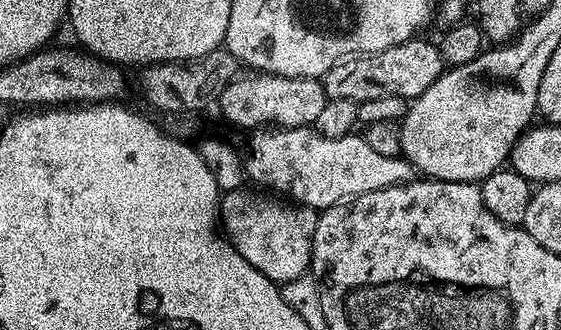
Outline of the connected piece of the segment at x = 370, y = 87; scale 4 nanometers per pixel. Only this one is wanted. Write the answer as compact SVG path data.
M417 36L382 52L345 57L325 72L322 81L324 91L334 100L350 100L357 104L379 100L382 96L411 100L422 96L422 92L426 92L426 88L430 88L430 84L434 84L434 80L438 80L445 69L439 45L435 41L427 42L424 36Z

